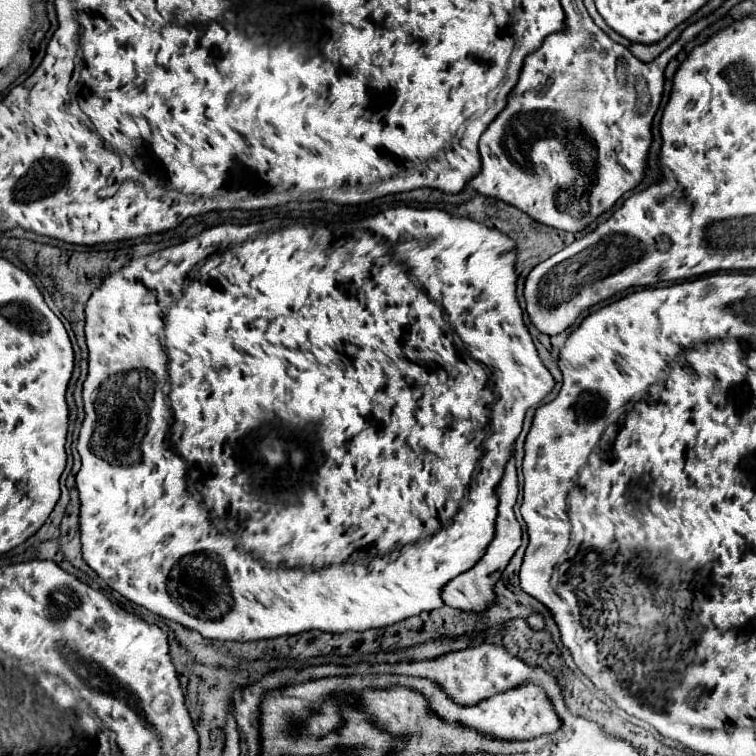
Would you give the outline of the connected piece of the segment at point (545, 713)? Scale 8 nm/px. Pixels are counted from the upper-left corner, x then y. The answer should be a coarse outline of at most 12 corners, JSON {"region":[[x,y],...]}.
{"region":[[422,679],[428,709],[502,741],[554,733],[560,719],[534,685],[454,705]]}

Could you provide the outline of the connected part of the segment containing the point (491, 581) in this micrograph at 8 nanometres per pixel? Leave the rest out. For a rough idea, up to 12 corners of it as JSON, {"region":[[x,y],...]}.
{"region":[[514,459],[498,487],[496,537],[442,591],[446,605],[482,613],[520,547]]}

